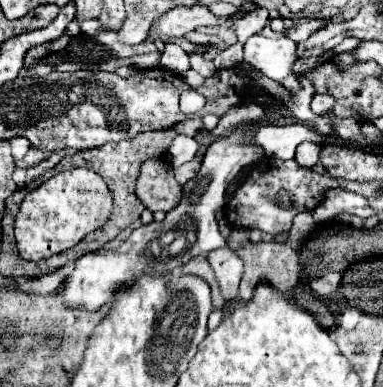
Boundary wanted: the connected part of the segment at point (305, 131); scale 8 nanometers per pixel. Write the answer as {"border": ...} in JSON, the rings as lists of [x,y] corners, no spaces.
{"border":[[[290,123],[290,125],[262,125],[254,137],[256,145],[262,145],[268,157],[278,159],[294,159],[294,151],[302,141],[310,141],[314,145],[326,145],[326,137],[306,125],[306,123]]]}

